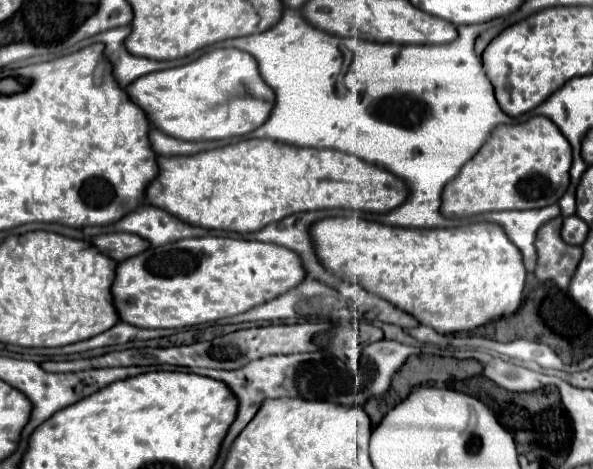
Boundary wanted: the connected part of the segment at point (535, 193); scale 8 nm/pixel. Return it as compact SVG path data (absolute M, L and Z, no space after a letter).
M536 115L524 123L498 125L480 151L446 183L440 213L452 219L486 211L536 209L558 203L570 183L570 165L572 147L548 117Z

